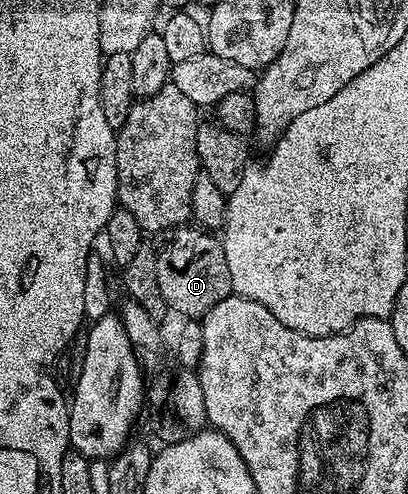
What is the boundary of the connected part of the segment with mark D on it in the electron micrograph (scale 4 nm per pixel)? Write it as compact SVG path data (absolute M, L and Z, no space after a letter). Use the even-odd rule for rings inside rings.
M181 227L171 230L168 239L156 254L158 291L162 291L162 299L173 314L203 319L222 299L233 296L230 267L226 267L221 238L200 227Z

